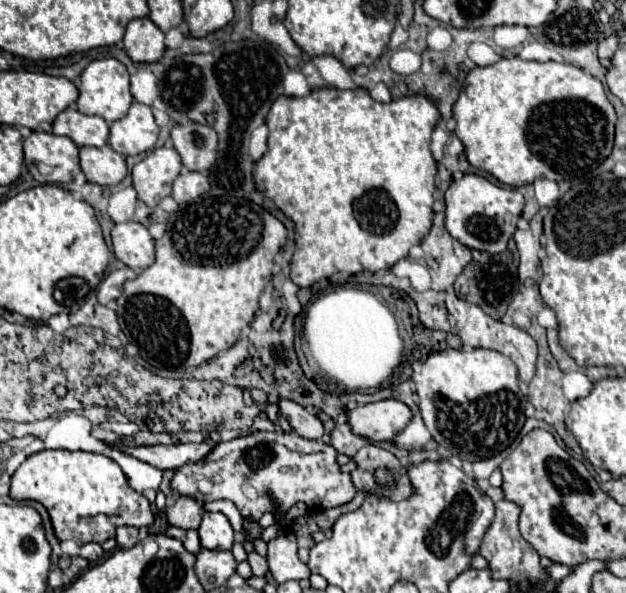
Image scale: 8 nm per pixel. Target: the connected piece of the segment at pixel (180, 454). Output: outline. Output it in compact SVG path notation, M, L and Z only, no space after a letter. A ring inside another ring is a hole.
M172 443L172 445L152 445L152 447L124 447L116 445L120 451L150 463L156 469L172 469L176 471L178 467L186 463L196 463L202 461L212 449L214 443Z

